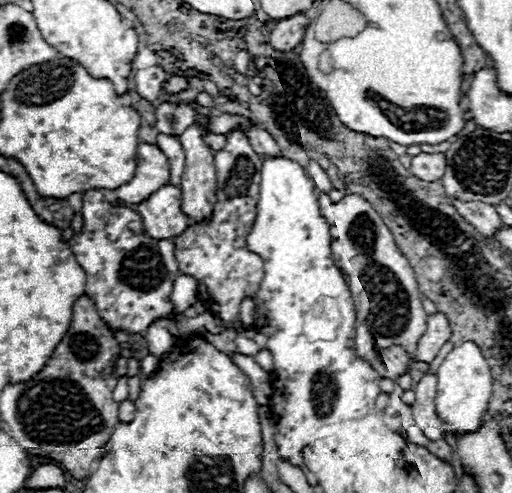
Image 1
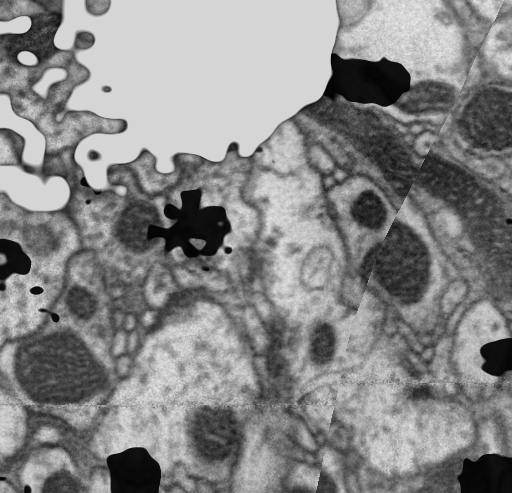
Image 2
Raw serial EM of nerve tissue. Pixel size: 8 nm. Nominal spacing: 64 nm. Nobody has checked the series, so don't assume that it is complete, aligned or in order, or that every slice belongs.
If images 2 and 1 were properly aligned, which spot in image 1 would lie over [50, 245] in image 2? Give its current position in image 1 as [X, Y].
[54, 288]

